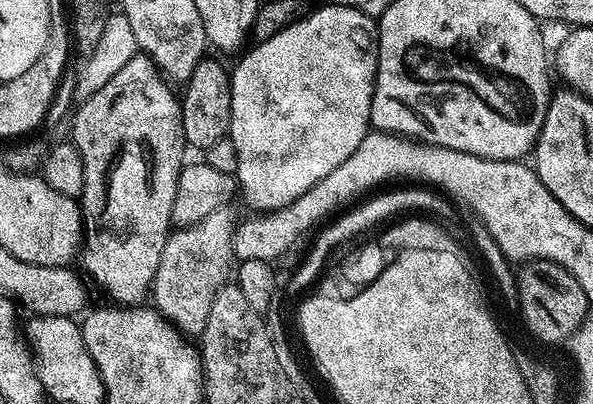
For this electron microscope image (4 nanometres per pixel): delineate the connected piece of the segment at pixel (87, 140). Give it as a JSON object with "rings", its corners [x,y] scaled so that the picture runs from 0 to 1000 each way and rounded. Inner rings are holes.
{"rings":[[[234,131],[167,220],[167,230],[153,230],[135,248],[137,267],[123,285],[123,334],[120,351],[130,364],[133,389],[140,399],[140,468],[133,485],[133,510],[137,515],[137,559],[140,564],[140,609],[133,621],[133,651],[137,661],[185,730],[189,748],[197,755],[231,755],[239,748],[238,740],[253,728],[258,708],[258,688],[268,666],[268,636],[275,636],[275,606],[288,577],[288,554],[292,552],[292,510],[295,507],[295,468],[302,448],[302,428],[309,406],[314,401],[312,374],[315,356],[309,309],[305,307],[305,262],[300,243],[282,215],[272,181],[260,163],[256,146],[243,131]]]}

